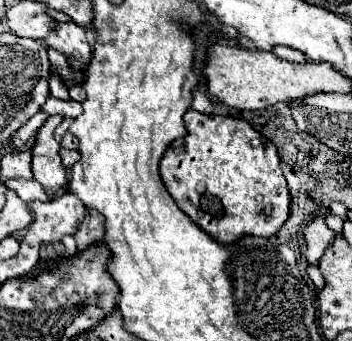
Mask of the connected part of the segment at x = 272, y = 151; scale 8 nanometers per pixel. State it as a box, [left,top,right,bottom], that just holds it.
[161,110,289,244]

